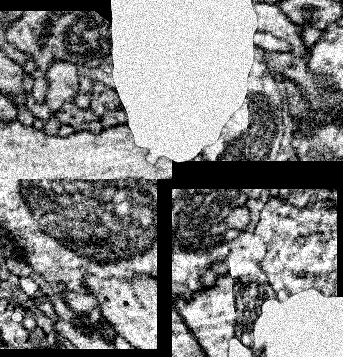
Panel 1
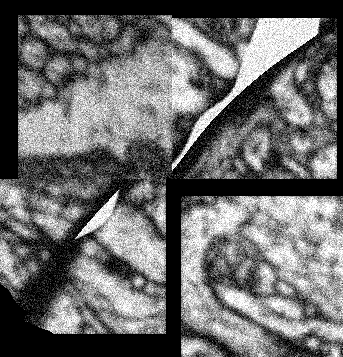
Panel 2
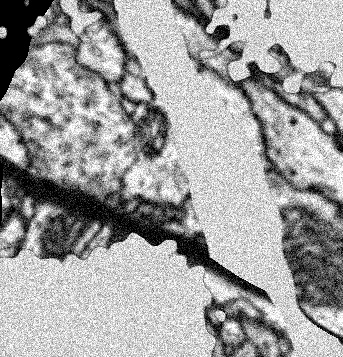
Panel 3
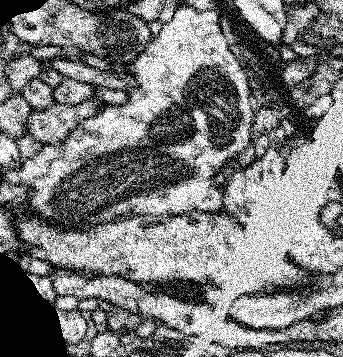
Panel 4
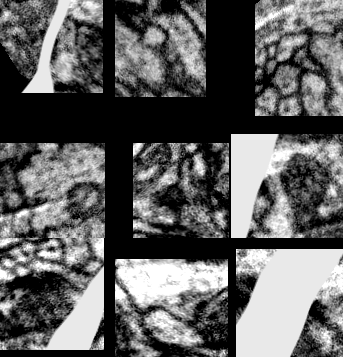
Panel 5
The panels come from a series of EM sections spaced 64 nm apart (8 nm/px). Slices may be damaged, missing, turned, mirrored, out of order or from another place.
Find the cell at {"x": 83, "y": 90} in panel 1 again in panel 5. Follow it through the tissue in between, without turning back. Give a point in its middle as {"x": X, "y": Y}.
{"x": 4, "y": 240}

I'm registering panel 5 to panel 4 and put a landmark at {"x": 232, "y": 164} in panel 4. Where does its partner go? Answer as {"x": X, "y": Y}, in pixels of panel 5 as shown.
{"x": 12, "y": 187}

